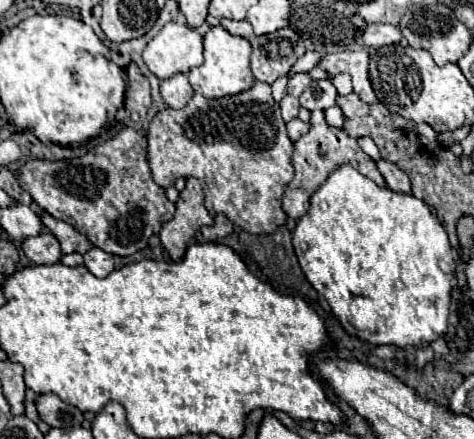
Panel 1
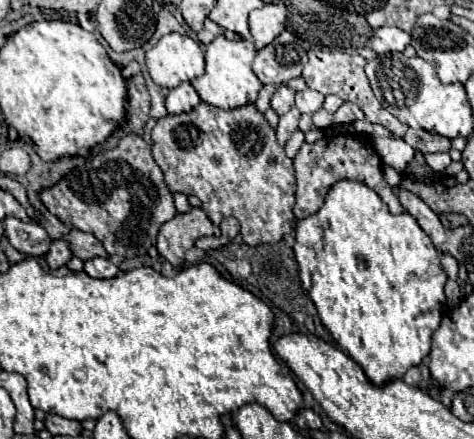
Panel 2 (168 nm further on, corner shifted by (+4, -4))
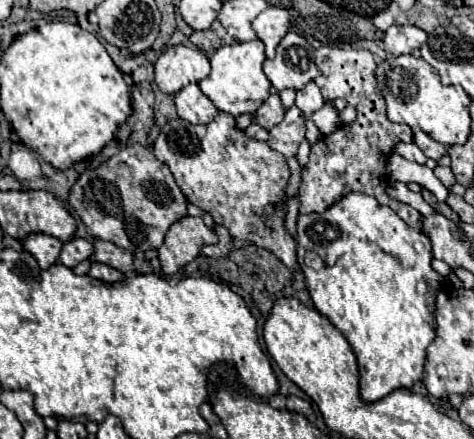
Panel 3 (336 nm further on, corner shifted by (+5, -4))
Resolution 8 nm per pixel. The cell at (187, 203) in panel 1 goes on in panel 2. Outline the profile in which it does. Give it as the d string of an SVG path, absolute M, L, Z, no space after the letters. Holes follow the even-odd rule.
M192 208L188 214L176 214L160 226L156 248L172 266L180 266L184 264L186 252L202 236L220 236L220 228L208 220L204 210Z

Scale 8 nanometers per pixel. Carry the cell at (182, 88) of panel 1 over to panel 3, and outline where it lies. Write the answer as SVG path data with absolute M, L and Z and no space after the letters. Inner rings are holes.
M189 84L175 94L175 106L179 118L191 124L207 124L217 116L217 108L213 102L199 90L197 84Z

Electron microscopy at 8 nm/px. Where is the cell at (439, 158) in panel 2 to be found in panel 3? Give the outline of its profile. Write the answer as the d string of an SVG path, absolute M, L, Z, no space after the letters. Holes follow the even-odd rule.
M397 142L397 146L393 146L393 154L399 154L405 160L411 160L411 162L417 162L417 164L425 164L427 162L427 156L415 144Z

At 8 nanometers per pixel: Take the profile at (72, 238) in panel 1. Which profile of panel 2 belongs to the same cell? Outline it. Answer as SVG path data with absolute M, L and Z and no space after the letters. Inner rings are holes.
M72 230L66 238L70 242L70 248L74 250L74 254L80 258L80 260L92 260L96 256L102 256L102 258L108 258L108 252L104 250L102 242L96 240L94 234L86 234L82 230Z

